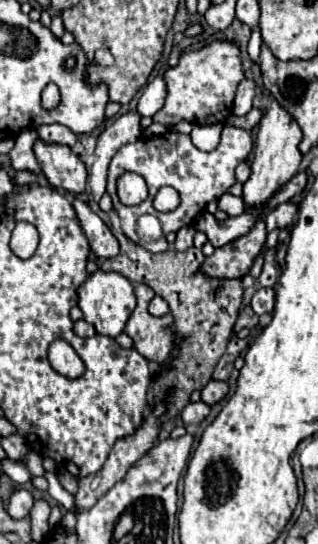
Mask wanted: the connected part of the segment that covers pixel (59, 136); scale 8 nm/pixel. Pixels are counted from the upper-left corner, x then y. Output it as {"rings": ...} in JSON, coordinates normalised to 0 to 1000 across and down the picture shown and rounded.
{"rings":[[[157,226],[157,230],[126,230],[119,233],[119,252],[145,263],[226,263],[226,241],[189,226]]]}

